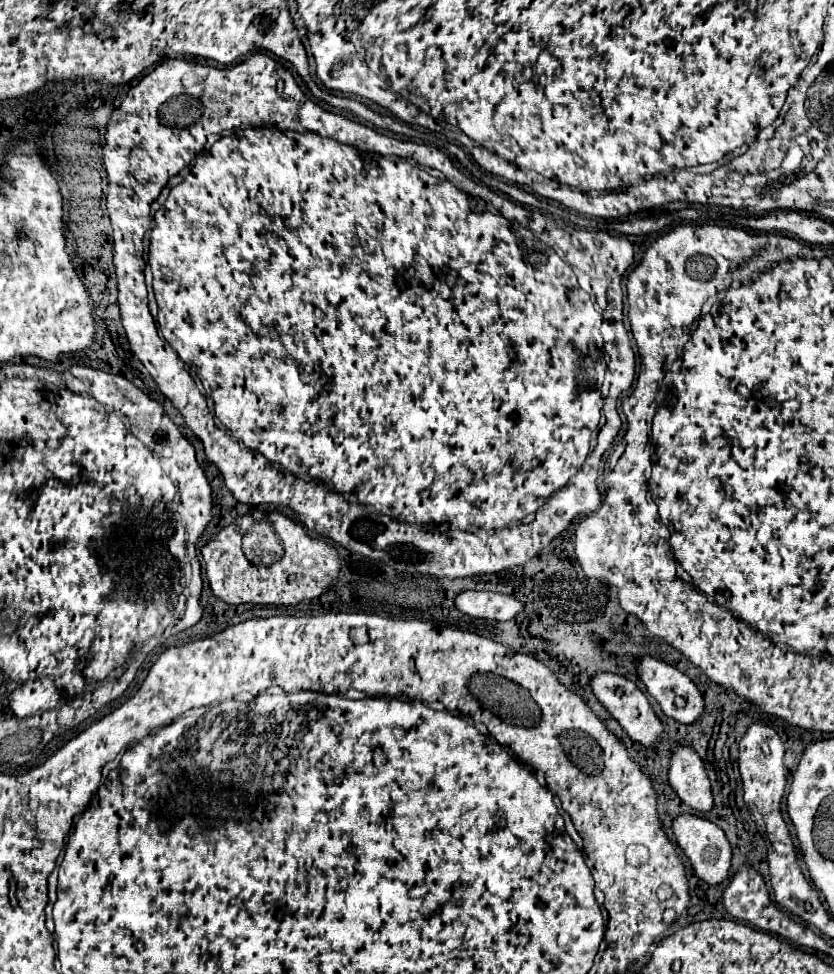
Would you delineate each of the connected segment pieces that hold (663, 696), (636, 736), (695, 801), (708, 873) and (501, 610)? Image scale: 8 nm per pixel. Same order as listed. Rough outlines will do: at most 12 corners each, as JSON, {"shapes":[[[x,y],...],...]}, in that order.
{"shapes":[[[638,660],[638,678],[668,718],[692,724],[704,698],[662,660]],[[618,674],[592,678],[628,736],[656,748],[664,734],[640,688]],[[690,746],[674,750],[668,780],[686,806],[712,810],[702,760]],[[674,818],[678,846],[710,886],[730,874],[732,846],[710,820]],[[462,592],[456,608],[472,618],[512,620],[524,606],[496,592]]]}

